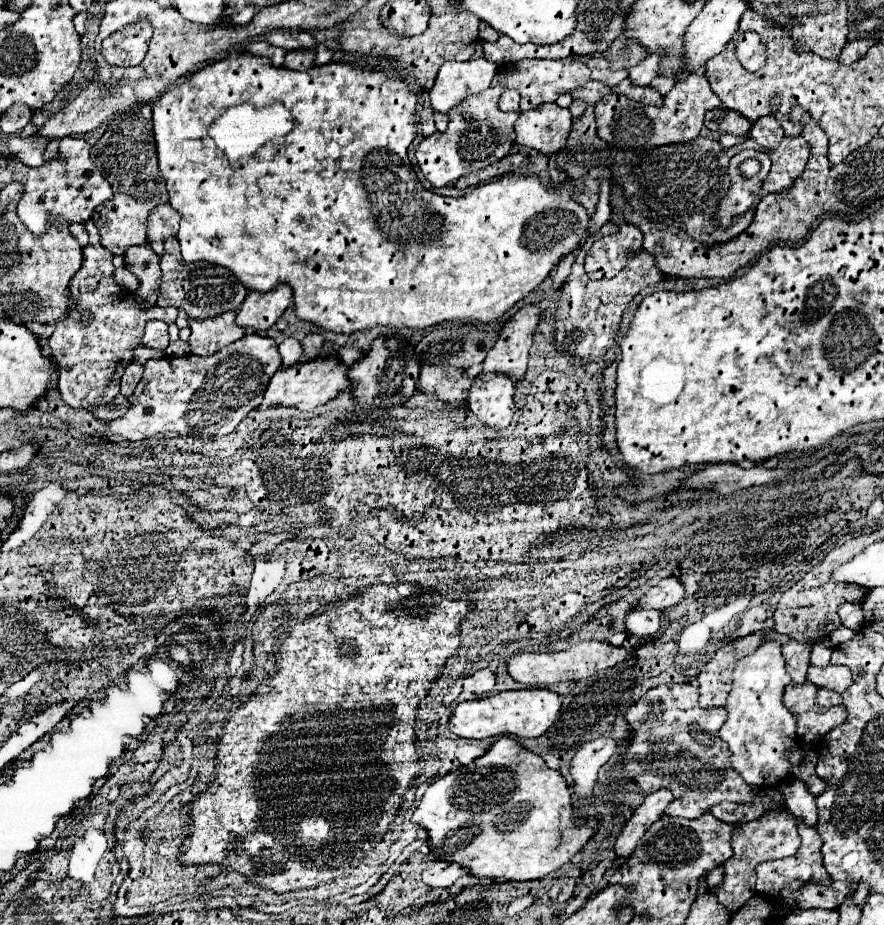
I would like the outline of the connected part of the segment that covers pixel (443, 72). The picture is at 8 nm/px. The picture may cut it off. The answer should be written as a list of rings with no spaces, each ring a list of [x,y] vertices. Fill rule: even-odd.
[[[484,58],[442,64],[430,94],[432,108],[436,112],[448,114],[468,96],[484,92],[490,86],[496,70],[496,64]]]

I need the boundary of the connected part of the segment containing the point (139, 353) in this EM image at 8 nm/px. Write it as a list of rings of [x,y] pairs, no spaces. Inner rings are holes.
[[[138,346],[136,350],[134,350],[134,360],[136,362],[140,362],[140,364],[144,364],[146,360],[150,360],[150,358],[160,358],[162,354],[160,352],[154,352],[154,350],[148,350],[146,346]]]

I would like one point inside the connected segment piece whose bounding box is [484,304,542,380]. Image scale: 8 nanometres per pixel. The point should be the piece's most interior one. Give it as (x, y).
(509, 356)

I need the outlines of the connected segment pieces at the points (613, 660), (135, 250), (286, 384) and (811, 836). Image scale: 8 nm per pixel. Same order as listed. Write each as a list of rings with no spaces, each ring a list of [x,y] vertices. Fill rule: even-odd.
[[[590,640],[590,642],[576,642],[564,652],[548,652],[548,654],[524,652],[524,654],[516,654],[516,656],[512,656],[508,660],[506,670],[512,676],[512,680],[536,688],[536,686],[544,686],[544,684],[556,684],[556,682],[562,682],[562,680],[590,678],[590,676],[594,676],[594,674],[598,674],[598,672],[602,672],[606,668],[616,666],[624,658],[626,658],[624,648],[616,648],[616,646],[608,644],[608,642]]]
[[[132,246],[124,254],[126,268],[138,278],[140,286],[136,288],[136,298],[140,308],[152,308],[156,304],[158,288],[160,288],[160,266],[158,256],[150,246]]]
[[[328,352],[328,356],[314,358],[310,362],[282,366],[272,376],[272,380],[266,388],[266,394],[264,394],[264,402],[260,404],[258,410],[266,410],[266,408],[274,408],[274,406],[292,406],[298,410],[312,410],[316,406],[322,406],[328,400],[332,400],[338,392],[348,388],[350,380],[348,380],[346,372],[348,372],[348,368],[346,368],[346,364],[342,364],[342,360],[336,356],[336,352]]]
[[[798,822],[798,832],[800,832],[800,838],[802,838],[802,844],[800,844],[800,848],[798,848],[798,852],[794,856],[788,856],[788,858],[782,858],[782,860],[768,860],[768,862],[762,862],[762,864],[756,866],[756,874],[758,874],[756,890],[760,894],[766,894],[772,900],[786,898],[788,894],[800,890],[810,880],[822,882],[822,884],[830,882],[828,874],[826,874],[826,870],[822,866],[822,854],[820,854],[822,840],[820,840],[816,828],[808,828],[802,822]]]

